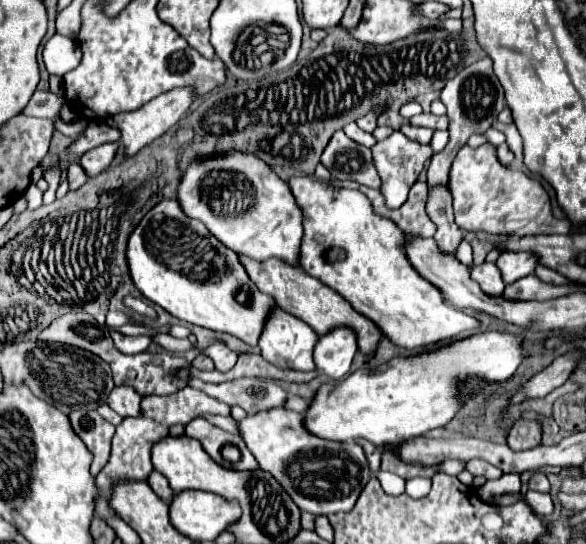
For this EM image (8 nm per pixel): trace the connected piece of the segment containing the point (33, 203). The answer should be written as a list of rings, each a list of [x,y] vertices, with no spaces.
[[[30,183],[24,195],[27,198],[28,208],[40,207],[43,204],[43,192],[34,183]]]

